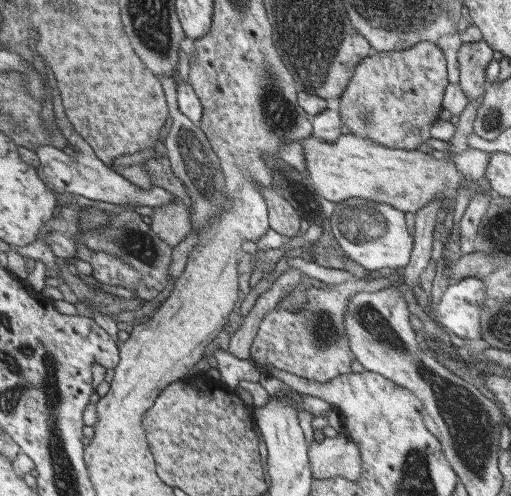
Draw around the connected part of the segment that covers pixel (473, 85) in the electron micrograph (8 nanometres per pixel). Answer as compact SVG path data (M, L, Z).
M483 41L460 45L456 58L459 63L458 83L464 96L469 101L481 99L485 83L485 68L493 60L492 50Z

